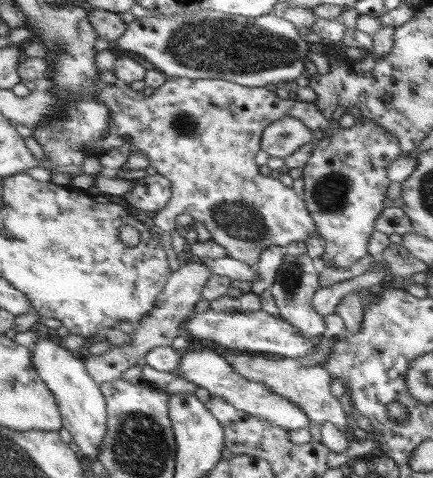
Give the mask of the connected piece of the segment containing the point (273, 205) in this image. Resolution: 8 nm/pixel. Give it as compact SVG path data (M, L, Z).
M170 78L167 84L163 87L158 88L154 94L147 97L145 93L137 93L133 91L129 85L123 83L116 83L115 85L106 86L103 89L95 86L93 88L93 95L95 99L99 99L99 103L107 105L111 109L111 132L105 138L100 141L92 141L91 143L86 143L88 145L88 150L91 152L99 152L99 155L103 155L111 149L117 149L121 145L127 143L127 137L132 137L131 140L131 151L135 149L141 149L147 154L149 161L153 167L158 171L158 177L170 180L174 184L175 195L171 199L171 202L163 211L158 211L152 215L152 219L156 226L160 227L164 231L170 233L179 229L177 224L177 217L183 215L183 213L188 213L192 215L197 221L201 221L212 234L212 239L218 244L222 245L228 250L228 256L238 259L248 263L249 265L257 266L259 262L262 261L262 255L275 245L289 246L293 242L306 242L309 238L314 238L315 236L321 236L318 230L318 224L315 221L313 215L311 215L310 208L306 203L306 199L302 195L297 195L295 189L292 186L287 186L280 179L273 179L273 177L267 177L259 171L259 165L257 165L257 155L263 151L262 139L264 138L265 131L267 127L271 126L275 121L279 119L285 119L285 117L295 117L299 121L303 121L311 130L323 131L329 133L331 121L325 114L323 114L323 109L319 108L319 104L316 101L312 103L307 103L307 101L300 101L294 95L290 99L281 99L277 93L269 91L266 87L246 87L240 85L239 83L234 83L228 80L215 80L215 79L190 79L190 78Z

